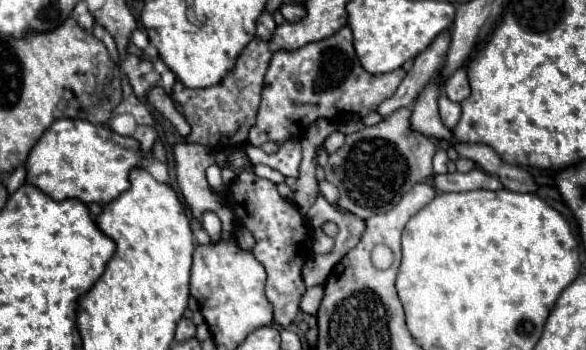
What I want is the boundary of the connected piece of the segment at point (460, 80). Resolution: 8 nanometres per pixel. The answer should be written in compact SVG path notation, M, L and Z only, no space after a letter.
M460 67L446 79L446 97L450 101L460 103L468 95L470 95L470 85L468 85L468 77L466 77L466 69Z

